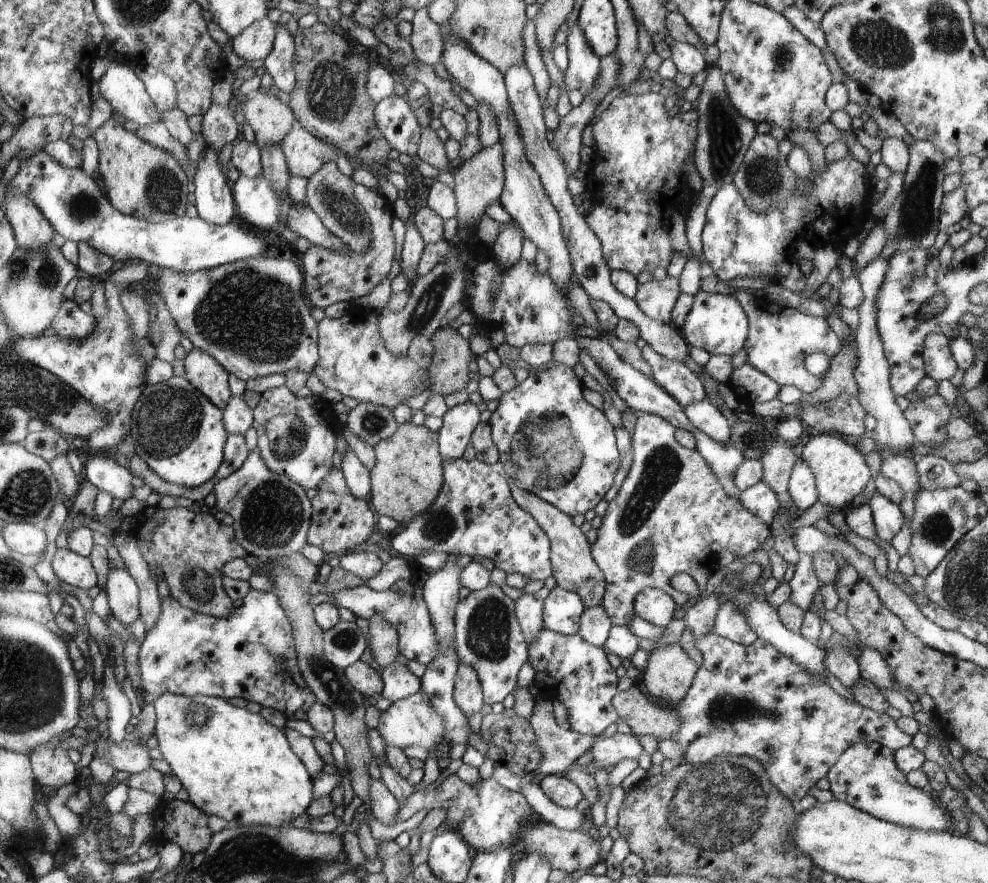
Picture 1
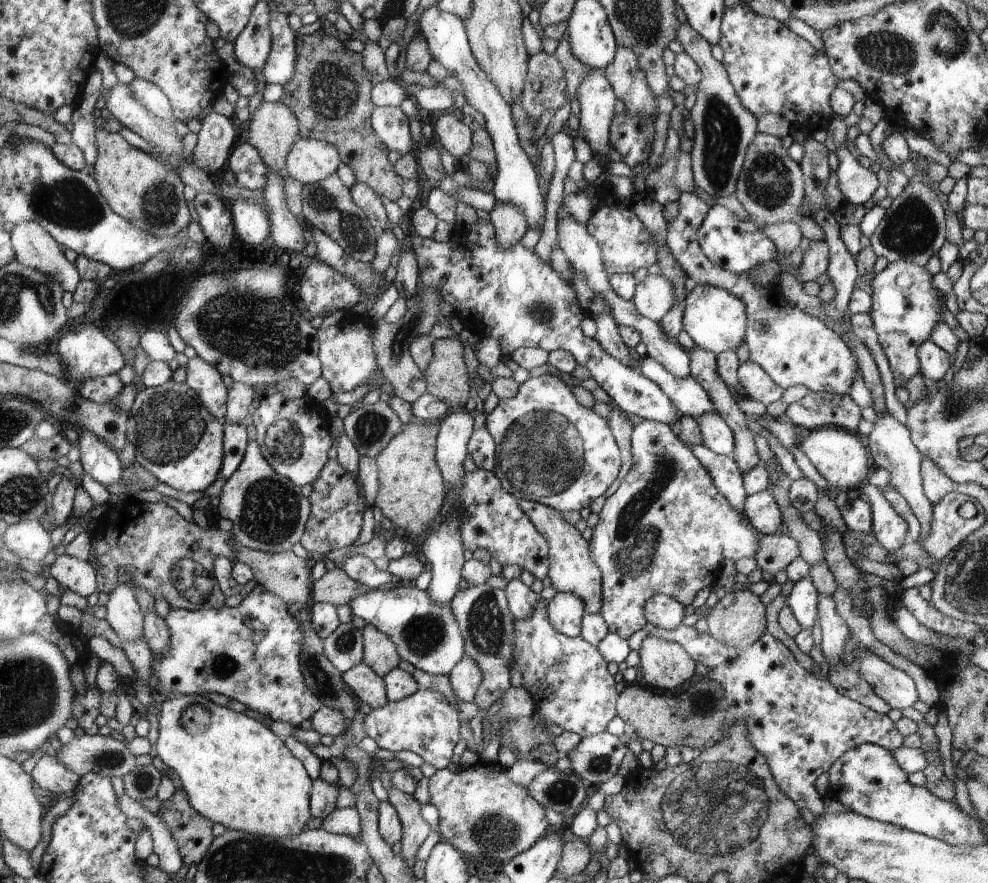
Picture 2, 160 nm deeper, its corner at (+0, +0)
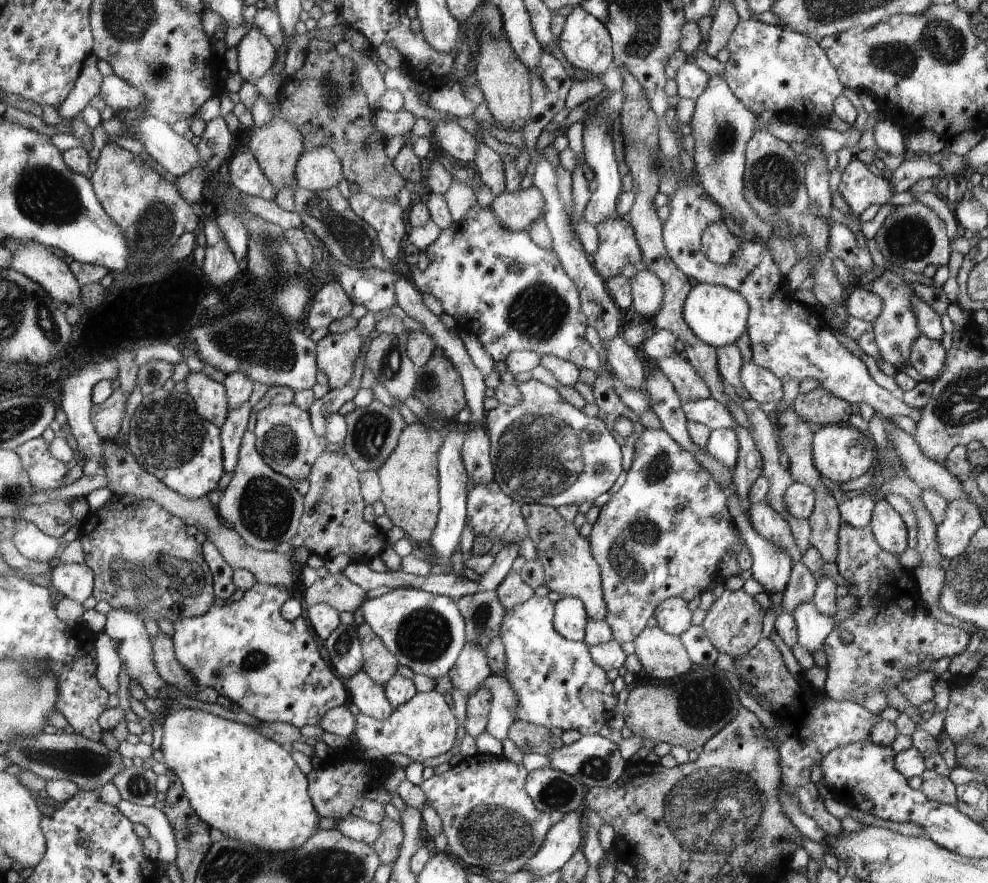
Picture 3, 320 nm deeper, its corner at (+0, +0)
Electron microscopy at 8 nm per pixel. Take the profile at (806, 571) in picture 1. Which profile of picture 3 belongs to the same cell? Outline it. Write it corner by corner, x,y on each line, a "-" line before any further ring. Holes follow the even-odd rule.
810,600
801,603
791,614
795,618
797,643
811,653
820,650
825,638
835,629
837,622
843,621
853,610
841,610
832,615
821,613

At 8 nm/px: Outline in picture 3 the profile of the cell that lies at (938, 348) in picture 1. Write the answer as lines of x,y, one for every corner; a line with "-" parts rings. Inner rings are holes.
920,334
911,344
909,364
918,371
922,378
931,382
942,374
946,355
941,341
932,340

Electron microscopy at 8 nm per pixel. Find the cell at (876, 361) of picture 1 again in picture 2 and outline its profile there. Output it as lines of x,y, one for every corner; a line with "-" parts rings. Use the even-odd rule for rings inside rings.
885,412
876,420
875,427
866,437
863,437
867,450
870,454
870,461
873,467
883,468
890,472
888,487
897,490
910,505
914,516
921,524
921,540
929,533
929,526
933,517
933,504
926,498
923,489
923,478
921,475
921,462
924,457
914,446
910,431
906,425
900,424
890,413

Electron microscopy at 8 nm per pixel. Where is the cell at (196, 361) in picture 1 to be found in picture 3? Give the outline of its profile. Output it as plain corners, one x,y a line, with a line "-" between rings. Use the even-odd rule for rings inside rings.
202,372
190,373
185,380
189,394
195,399
195,410
197,414
200,414
202,418
207,419
208,422
215,423
217,427
221,428
224,421
227,420
226,414
229,413
229,402
226,402
227,390
224,390
224,386
218,384
218,382
214,382
212,378
209,378
208,375

